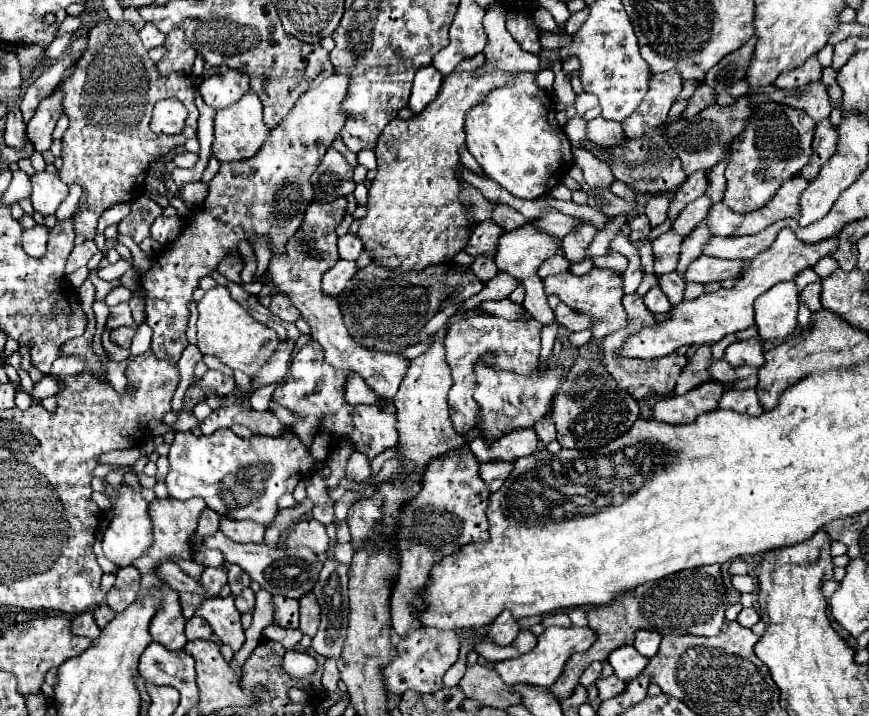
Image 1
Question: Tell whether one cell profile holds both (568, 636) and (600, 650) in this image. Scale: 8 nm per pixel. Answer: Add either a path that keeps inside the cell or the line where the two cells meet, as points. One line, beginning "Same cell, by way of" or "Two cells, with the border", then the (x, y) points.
Two cells, with the border (551, 688), (558, 680), (558, 677), (564, 672), (565, 664), (569, 662), (570, 657), (574, 653), (586, 651), (596, 642), (597, 633), (588, 626)

